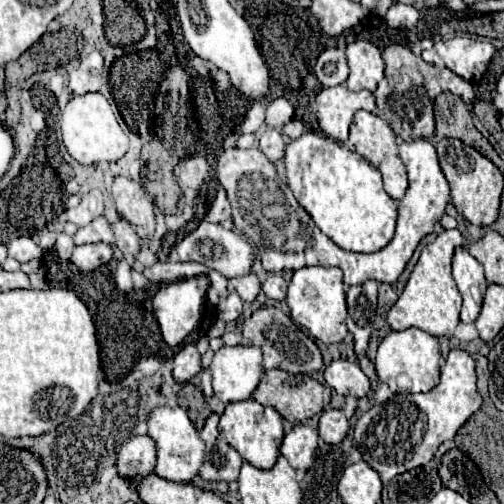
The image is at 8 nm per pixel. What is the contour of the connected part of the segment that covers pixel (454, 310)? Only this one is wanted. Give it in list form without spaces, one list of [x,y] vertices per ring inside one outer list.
[[[443,230],[433,242],[429,242],[421,250],[421,256],[409,276],[409,282],[405,284],[403,292],[387,314],[387,324],[393,330],[405,330],[415,326],[433,336],[453,336],[453,330],[459,324],[462,297],[451,276],[451,260],[455,250],[461,246],[465,246],[465,238],[459,230]]]

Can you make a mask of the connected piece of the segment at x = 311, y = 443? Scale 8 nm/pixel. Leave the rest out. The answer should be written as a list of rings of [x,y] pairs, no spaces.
[[[297,424],[289,430],[281,442],[281,454],[297,470],[309,470],[315,460],[317,450],[317,430],[311,426]]]

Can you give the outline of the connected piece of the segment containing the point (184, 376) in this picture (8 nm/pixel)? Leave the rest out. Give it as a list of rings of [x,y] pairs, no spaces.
[[[187,344],[183,346],[173,360],[173,378],[179,384],[189,382],[199,370],[201,370],[201,354],[197,352],[195,344]]]

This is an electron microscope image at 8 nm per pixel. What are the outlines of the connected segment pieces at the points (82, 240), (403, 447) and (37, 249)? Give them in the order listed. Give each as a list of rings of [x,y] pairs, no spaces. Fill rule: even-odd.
[[[99,216],[99,218],[95,218],[91,224],[79,228],[73,240],[75,240],[77,246],[79,246],[79,244],[87,244],[87,242],[105,242],[105,244],[109,244],[109,246],[115,248],[113,230],[111,230],[109,222],[107,222],[103,216]]]
[[[455,348],[441,366],[441,380],[433,390],[425,394],[395,394],[385,404],[367,410],[357,420],[355,444],[361,448],[363,460],[381,474],[381,482],[385,484],[405,470],[425,466],[441,442],[453,440],[457,430],[479,406],[481,396],[475,386],[475,360],[467,350]]]
[[[21,236],[9,242],[9,256],[13,256],[19,262],[29,262],[29,260],[39,260],[43,258],[45,250],[31,238],[31,236]]]

